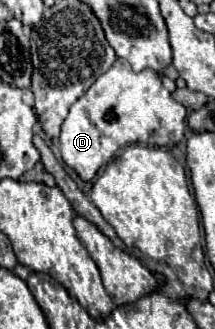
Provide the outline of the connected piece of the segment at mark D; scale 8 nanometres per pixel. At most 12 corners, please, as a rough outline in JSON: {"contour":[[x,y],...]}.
{"contour":[[117,62],[71,106],[59,152],[93,180],[125,144],[173,146],[187,110]]}

